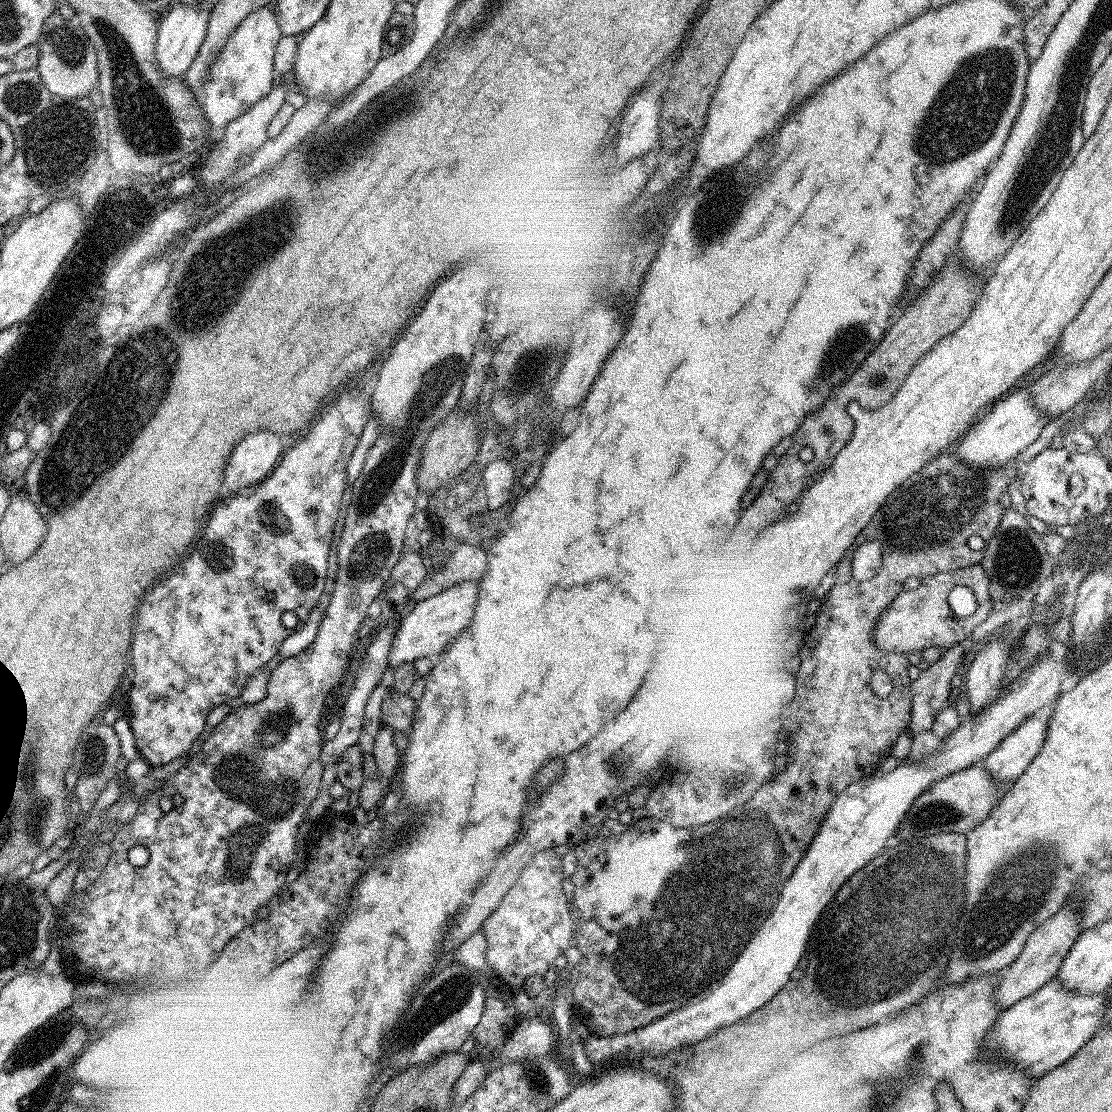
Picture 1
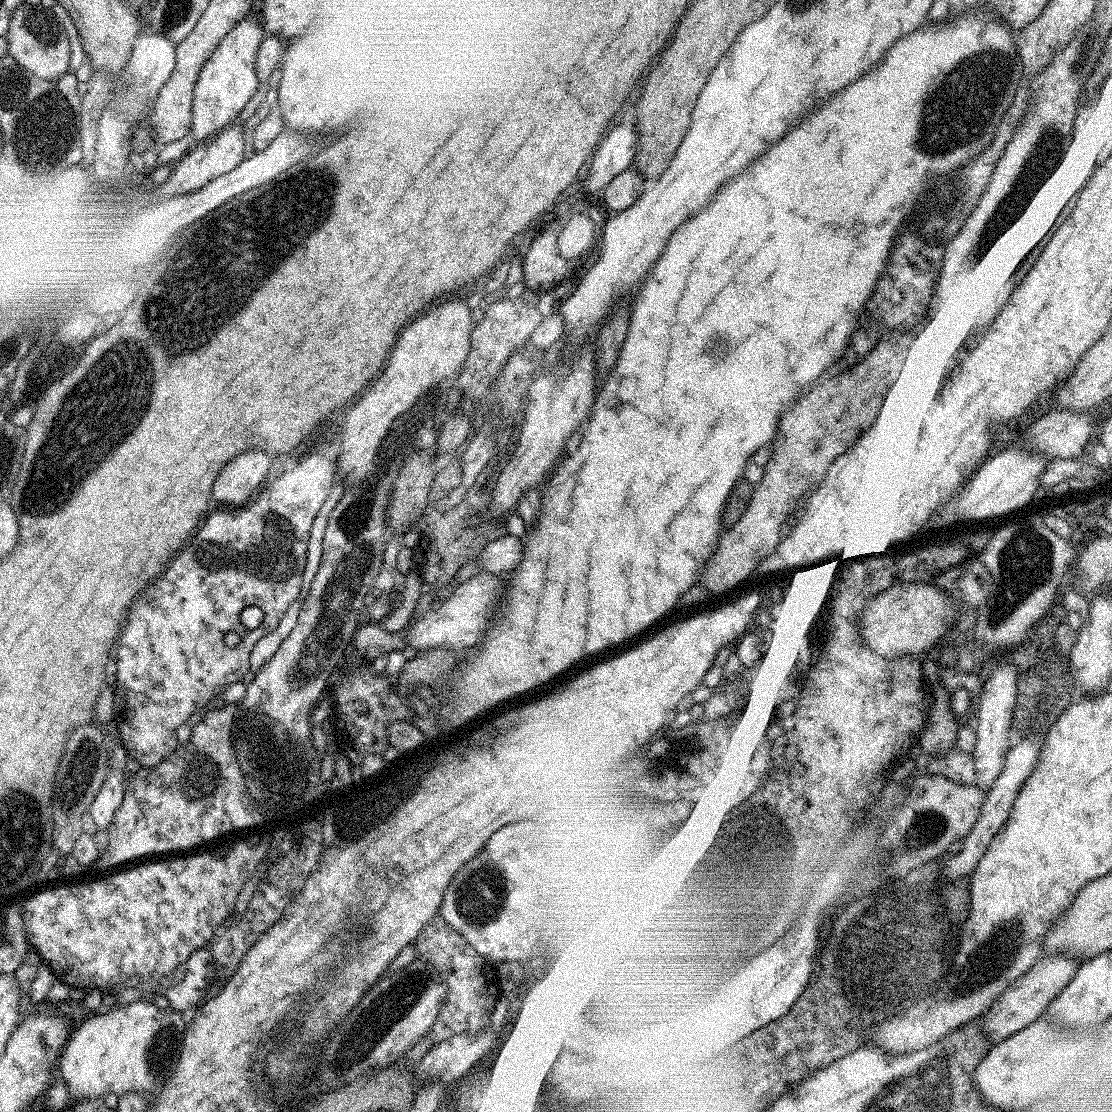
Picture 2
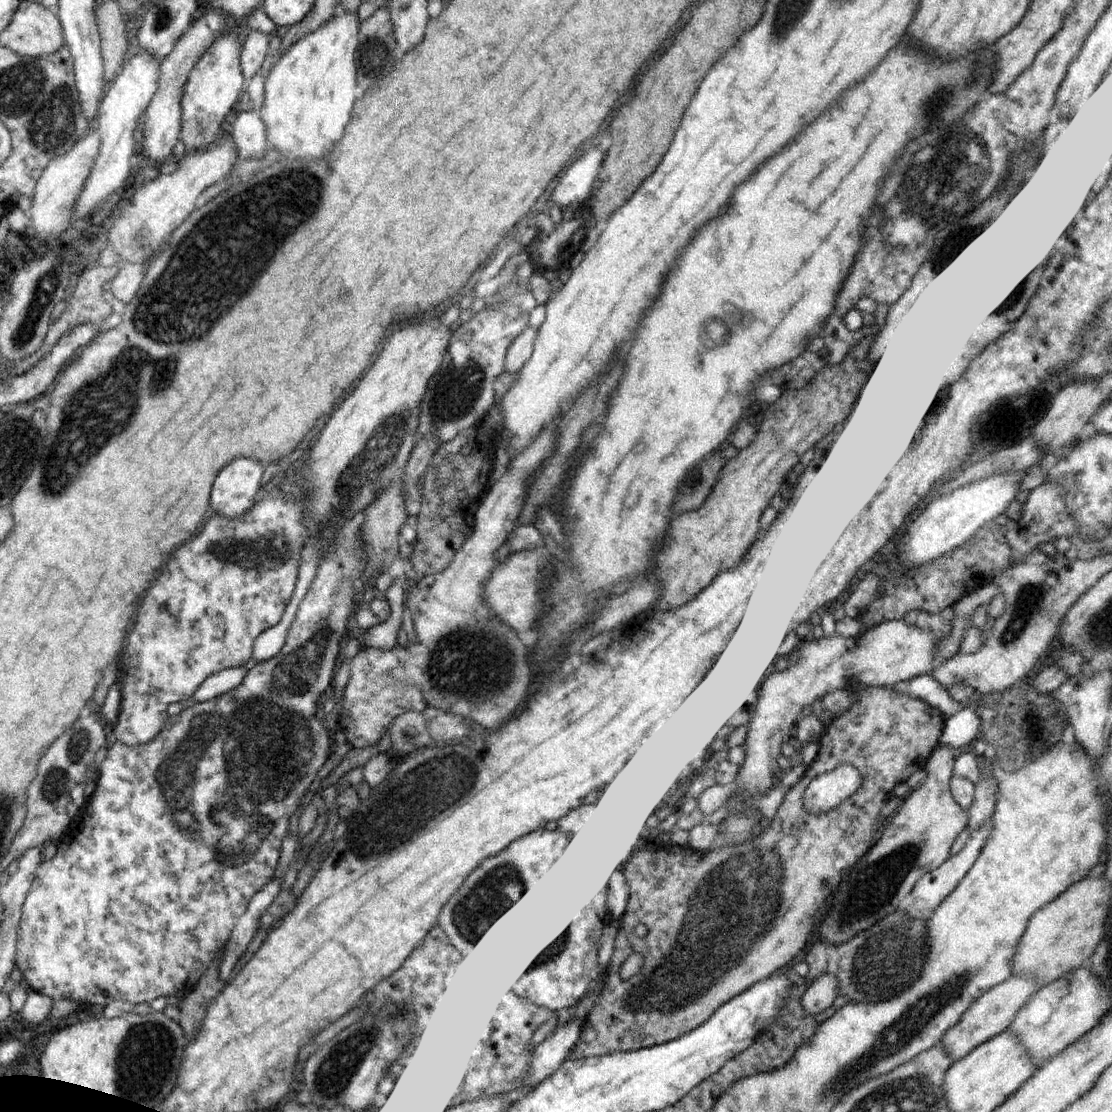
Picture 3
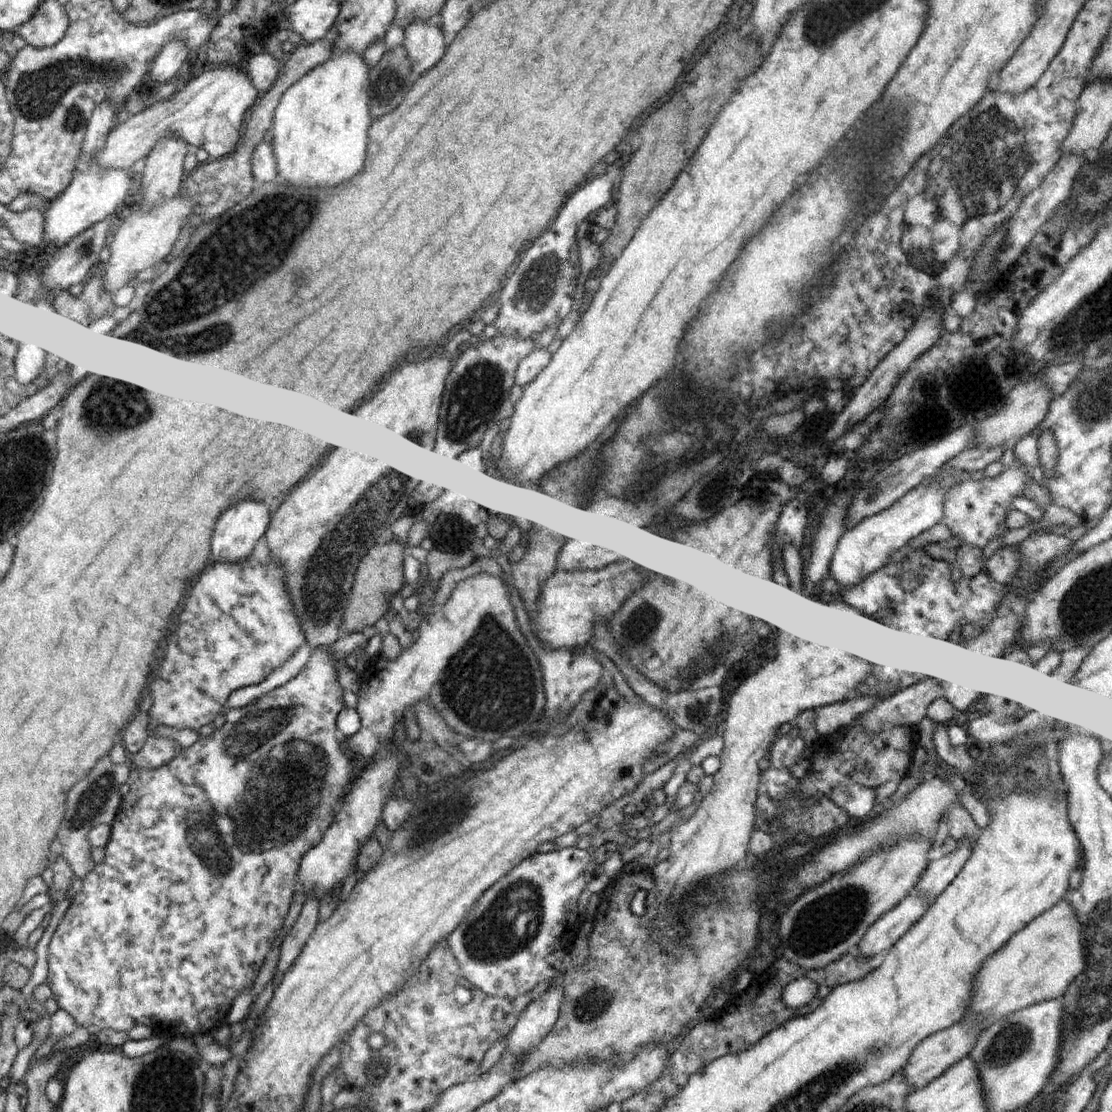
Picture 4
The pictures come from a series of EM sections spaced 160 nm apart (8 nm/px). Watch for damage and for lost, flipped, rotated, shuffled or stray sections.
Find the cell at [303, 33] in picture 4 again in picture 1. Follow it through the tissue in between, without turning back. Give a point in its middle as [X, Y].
[302, 2]

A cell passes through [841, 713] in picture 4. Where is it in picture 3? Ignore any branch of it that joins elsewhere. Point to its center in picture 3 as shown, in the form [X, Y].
[924, 687]

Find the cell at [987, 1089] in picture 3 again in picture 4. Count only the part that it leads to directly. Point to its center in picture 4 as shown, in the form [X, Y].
[948, 1111]

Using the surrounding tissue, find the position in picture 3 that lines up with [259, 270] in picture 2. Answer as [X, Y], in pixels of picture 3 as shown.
[253, 260]

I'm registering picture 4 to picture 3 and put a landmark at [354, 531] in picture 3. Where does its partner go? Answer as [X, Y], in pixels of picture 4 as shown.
[364, 554]

